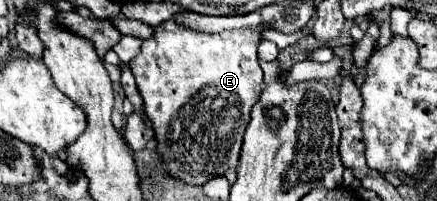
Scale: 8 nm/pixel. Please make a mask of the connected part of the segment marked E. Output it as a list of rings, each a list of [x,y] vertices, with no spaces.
[[[173,19],[161,23],[155,27],[155,37],[145,39],[141,45],[139,55],[129,63],[135,81],[137,81],[137,91],[143,97],[143,107],[145,107],[145,115],[151,121],[153,129],[155,129],[155,141],[157,141],[157,153],[159,157],[165,161],[169,175],[175,177],[177,181],[189,183],[189,185],[205,185],[209,179],[217,177],[217,175],[225,175],[229,169],[235,169],[239,165],[239,151],[241,151],[241,143],[243,143],[243,133],[245,127],[249,123],[249,113],[251,107],[257,103],[259,95],[261,95],[261,85],[263,85],[263,71],[259,67],[259,59],[257,59],[257,47],[261,43],[261,33],[257,29],[233,29],[233,31],[221,31],[221,33],[199,33],[187,27],[177,25]]]

